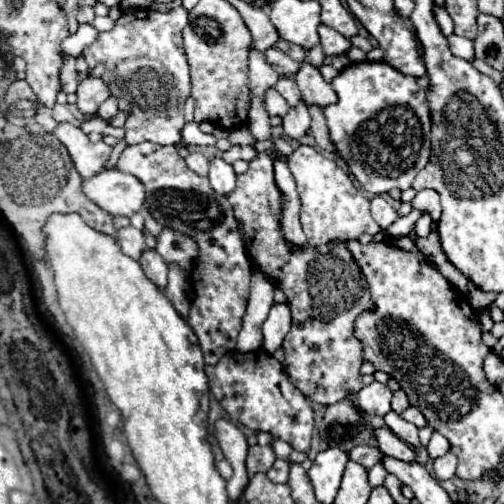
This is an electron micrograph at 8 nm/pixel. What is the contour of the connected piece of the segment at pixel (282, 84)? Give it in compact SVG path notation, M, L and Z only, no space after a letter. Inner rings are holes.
M278 80L278 84L276 84L274 88L282 94L282 98L288 102L288 106L290 106L290 108L298 106L300 102L304 102L304 98L302 98L302 94L300 94L298 86L294 84L294 80Z

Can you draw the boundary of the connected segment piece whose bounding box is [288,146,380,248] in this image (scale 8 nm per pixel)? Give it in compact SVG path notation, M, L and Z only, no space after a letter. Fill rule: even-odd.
M298 146L288 158L288 164L290 172L296 178L298 192L302 198L300 222L310 248L328 244L332 238L356 240L364 232L368 234L380 232L378 224L374 224L370 216L370 200L362 196L362 192L354 186L352 178L336 164L336 160L318 154L310 146Z

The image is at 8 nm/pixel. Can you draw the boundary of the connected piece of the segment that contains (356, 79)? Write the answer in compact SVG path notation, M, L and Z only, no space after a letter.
M352 62L330 82L338 100L336 104L324 106L326 124L330 130L330 140L348 164L350 174L360 182L360 186L370 194L384 194L392 188L406 190L412 186L416 174L428 164L430 158L430 110L426 104L424 90L416 84L412 76L394 70L386 62Z

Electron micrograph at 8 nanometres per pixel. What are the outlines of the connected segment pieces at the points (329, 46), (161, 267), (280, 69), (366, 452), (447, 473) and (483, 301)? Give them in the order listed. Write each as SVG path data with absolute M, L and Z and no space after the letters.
M322 24L318 28L318 34L320 34L320 44L326 54L340 54L340 52L350 50L350 46L352 46L346 36L342 36L338 30L334 30L330 26Z
M146 250L142 254L140 266L144 270L144 274L158 286L158 290L164 290L168 284L168 266L162 260L162 256L158 256L156 250Z
M268 48L264 52L266 62L278 72L278 74L294 74L298 70L298 62L290 60L290 56L286 56L286 52L278 50L278 48Z
M358 446L358 448L352 448L348 452L348 456L350 456L350 460L354 460L354 462L362 464L366 470L370 470L374 464L378 464L382 460L384 454L374 446Z
M452 452L436 458L434 460L434 474L436 474L436 478L438 480L450 480L454 476L454 472L456 472L456 462L458 462L458 458Z
M476 288L474 292L470 292L468 296L470 296L472 304L474 304L474 306L478 306L478 308L484 308L484 306L488 306L488 304L492 304L492 302L494 302L494 294L484 292L484 290L480 290L480 288Z

